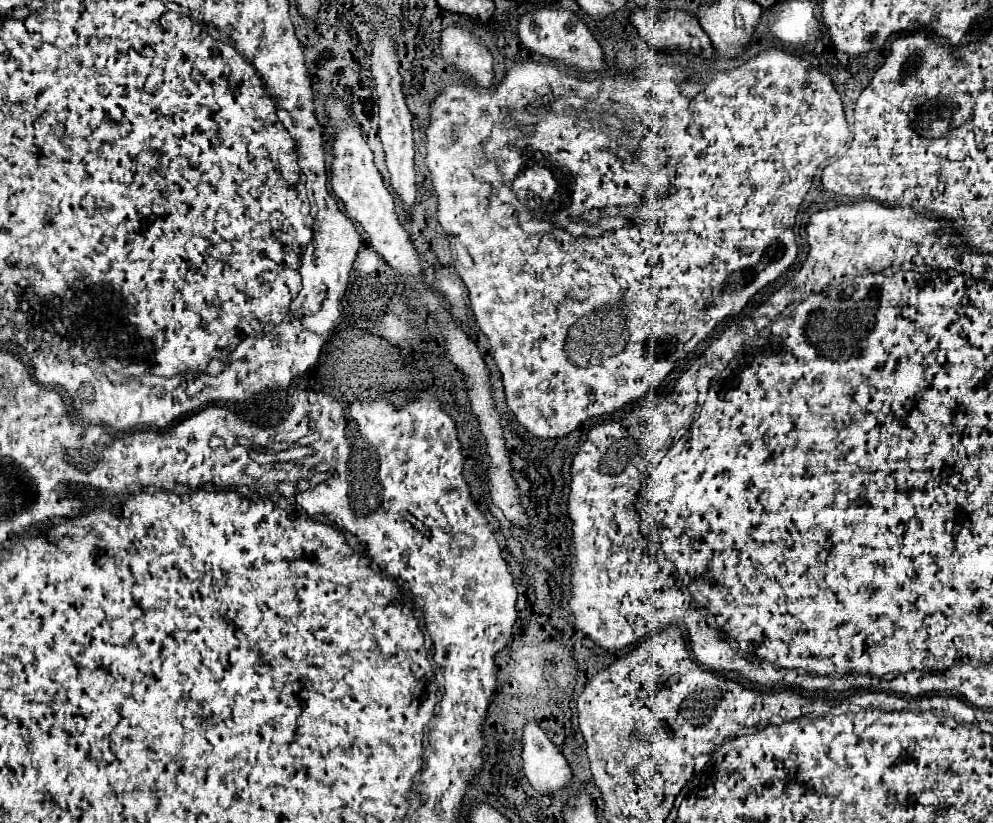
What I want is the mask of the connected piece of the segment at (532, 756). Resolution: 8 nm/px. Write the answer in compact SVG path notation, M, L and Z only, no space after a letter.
M529 720L521 736L523 744L523 772L531 786L553 796L553 792L565 788L571 782L571 768L561 750L539 728L537 720Z

